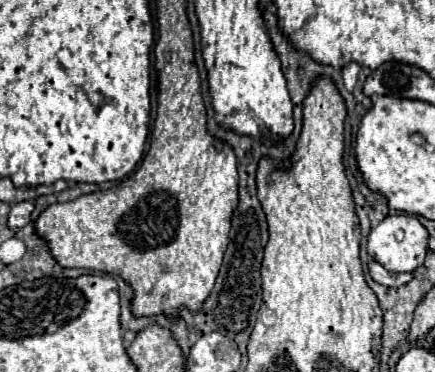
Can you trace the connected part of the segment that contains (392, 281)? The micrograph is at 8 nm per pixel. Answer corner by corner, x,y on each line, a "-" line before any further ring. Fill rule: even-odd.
372,261
370,263
370,273
374,277
374,281
386,285
386,287
400,287
404,283
408,283
412,279
412,273
392,273
388,269
384,269
380,263

